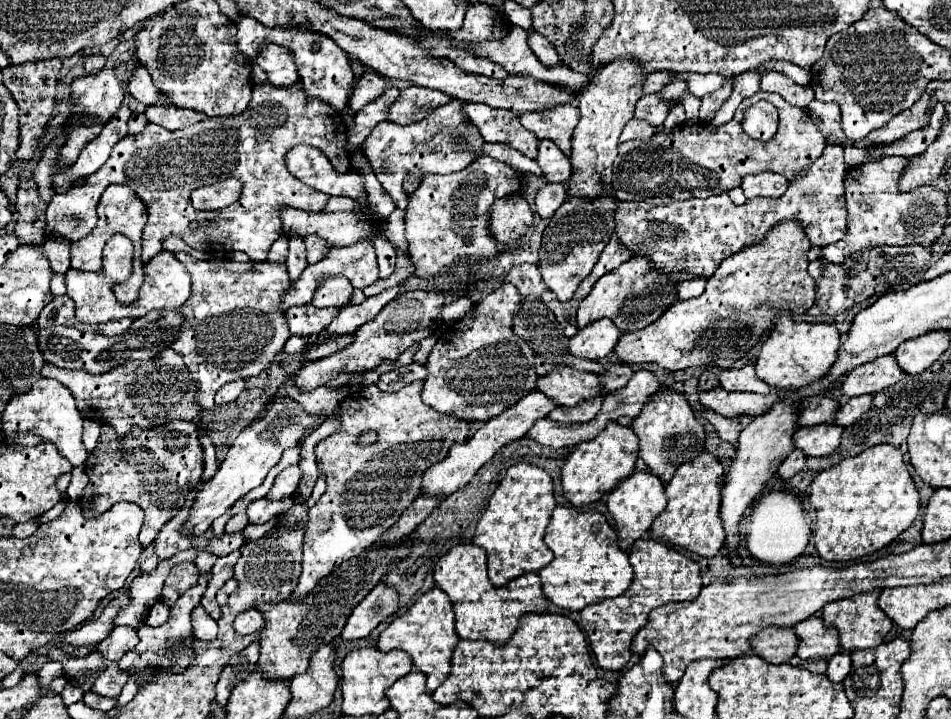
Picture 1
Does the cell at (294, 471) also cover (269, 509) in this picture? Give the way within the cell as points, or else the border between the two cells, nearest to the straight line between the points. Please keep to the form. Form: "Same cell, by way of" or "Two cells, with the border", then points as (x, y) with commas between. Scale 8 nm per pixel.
Two cells, with the border (266, 497), (267, 499), (273, 501), (285, 500), (286, 498), (292, 497)

